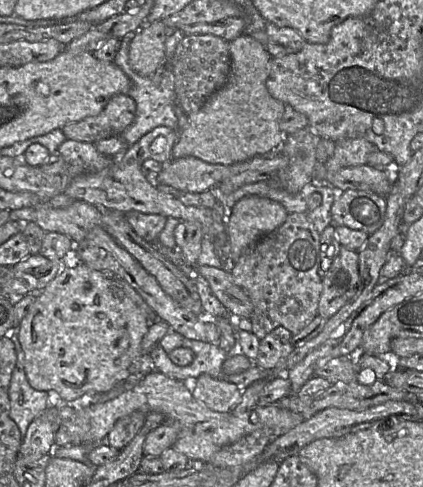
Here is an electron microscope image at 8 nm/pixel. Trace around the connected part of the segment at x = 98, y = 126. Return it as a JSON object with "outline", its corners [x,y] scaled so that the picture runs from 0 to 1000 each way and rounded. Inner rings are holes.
{"outline":[[[303,193],[270,195],[227,238],[168,251],[144,263],[158,285],[227,294],[284,277],[319,244],[322,209]]]}

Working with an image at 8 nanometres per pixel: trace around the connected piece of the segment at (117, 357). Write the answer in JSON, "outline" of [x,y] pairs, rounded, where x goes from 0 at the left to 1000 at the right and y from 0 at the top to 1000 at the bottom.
{"outline":[[[163,538],[99,598],[87,600],[78,630],[40,671],[40,690],[59,727],[59,764],[66,784],[76,797],[90,803],[132,803],[135,815],[123,819],[123,834],[139,834],[147,828],[170,832],[191,830],[196,821],[265,801],[298,780],[312,747],[338,731],[333,704],[338,692],[352,678],[357,661],[300,606],[281,612],[267,604],[270,577],[251,569],[239,556],[220,554],[196,540]]]}

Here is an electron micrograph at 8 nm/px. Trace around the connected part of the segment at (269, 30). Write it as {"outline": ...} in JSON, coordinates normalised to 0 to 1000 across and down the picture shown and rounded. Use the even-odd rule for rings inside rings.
{"outline":[[[631,45],[626,66],[634,74],[626,99],[643,119],[702,109],[726,88],[707,66],[686,55],[660,55]]]}

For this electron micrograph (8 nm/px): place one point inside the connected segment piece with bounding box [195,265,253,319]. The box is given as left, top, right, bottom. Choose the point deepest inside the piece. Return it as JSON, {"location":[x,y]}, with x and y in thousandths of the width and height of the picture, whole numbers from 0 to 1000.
{"location":[522,579]}

